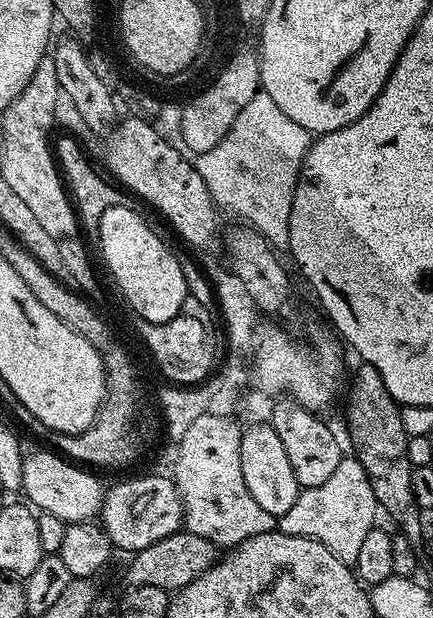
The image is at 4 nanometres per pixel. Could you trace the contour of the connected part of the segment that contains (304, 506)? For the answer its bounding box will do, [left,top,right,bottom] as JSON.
[276,456,380,564]

